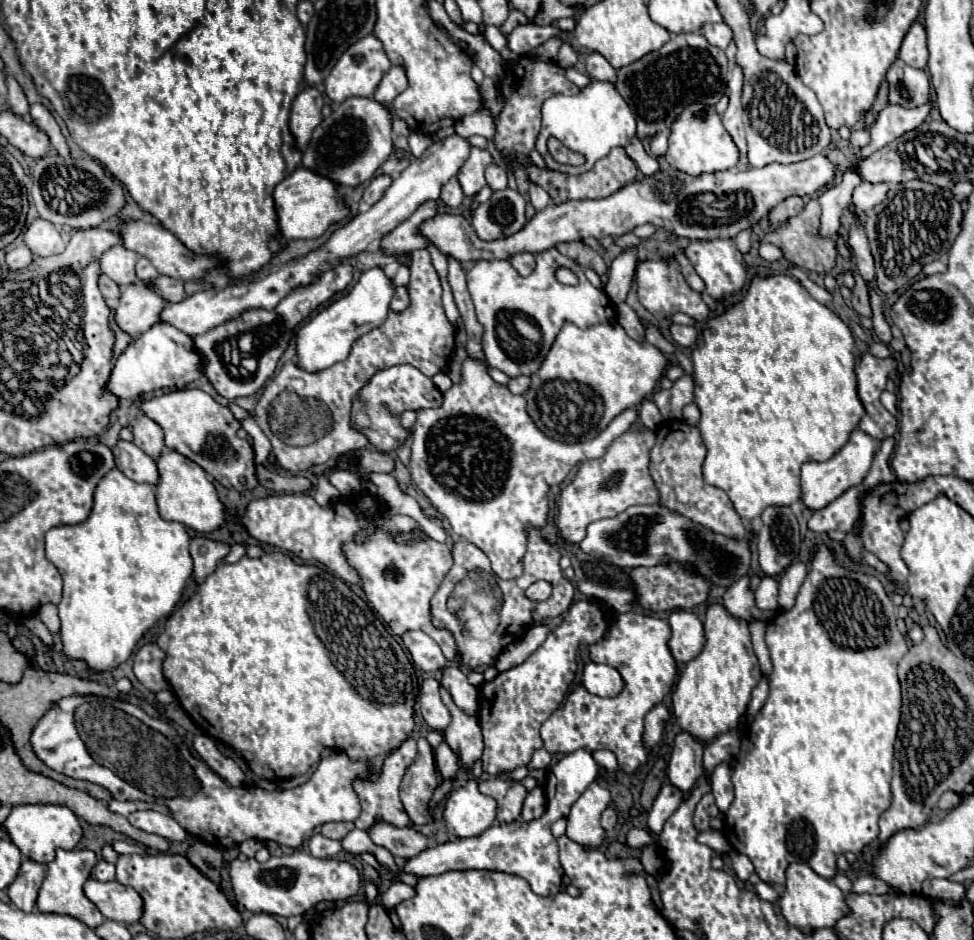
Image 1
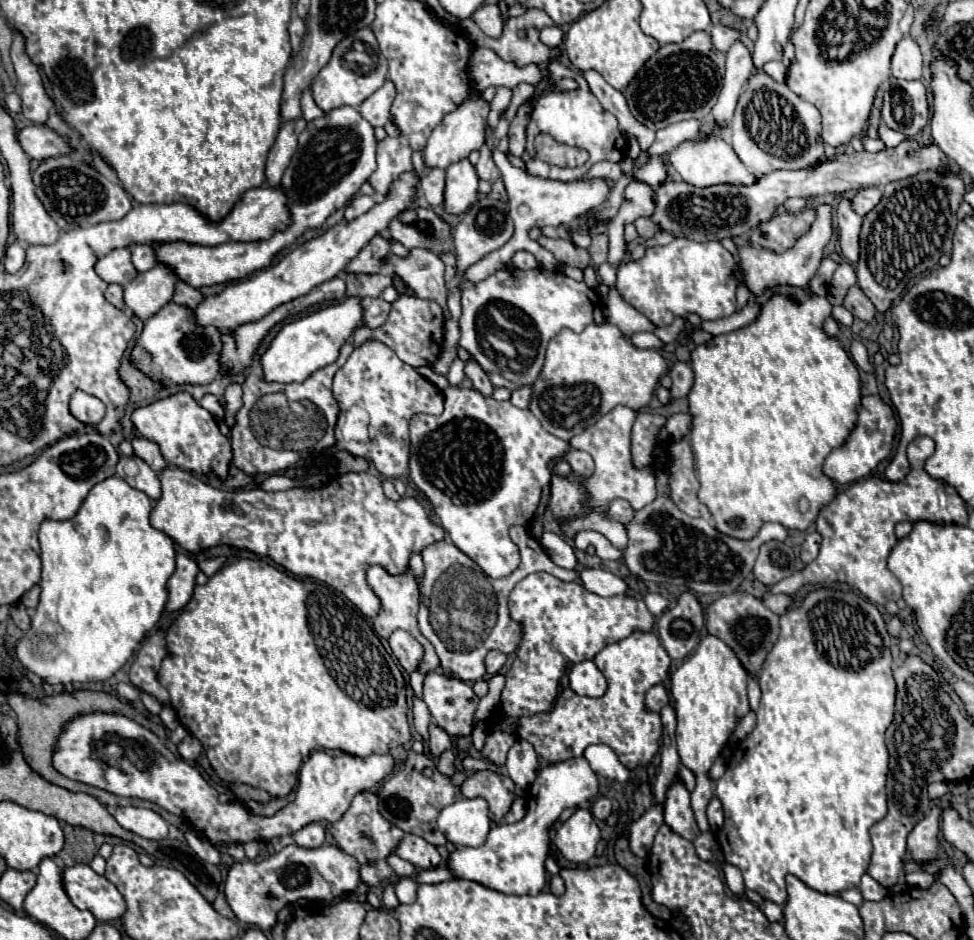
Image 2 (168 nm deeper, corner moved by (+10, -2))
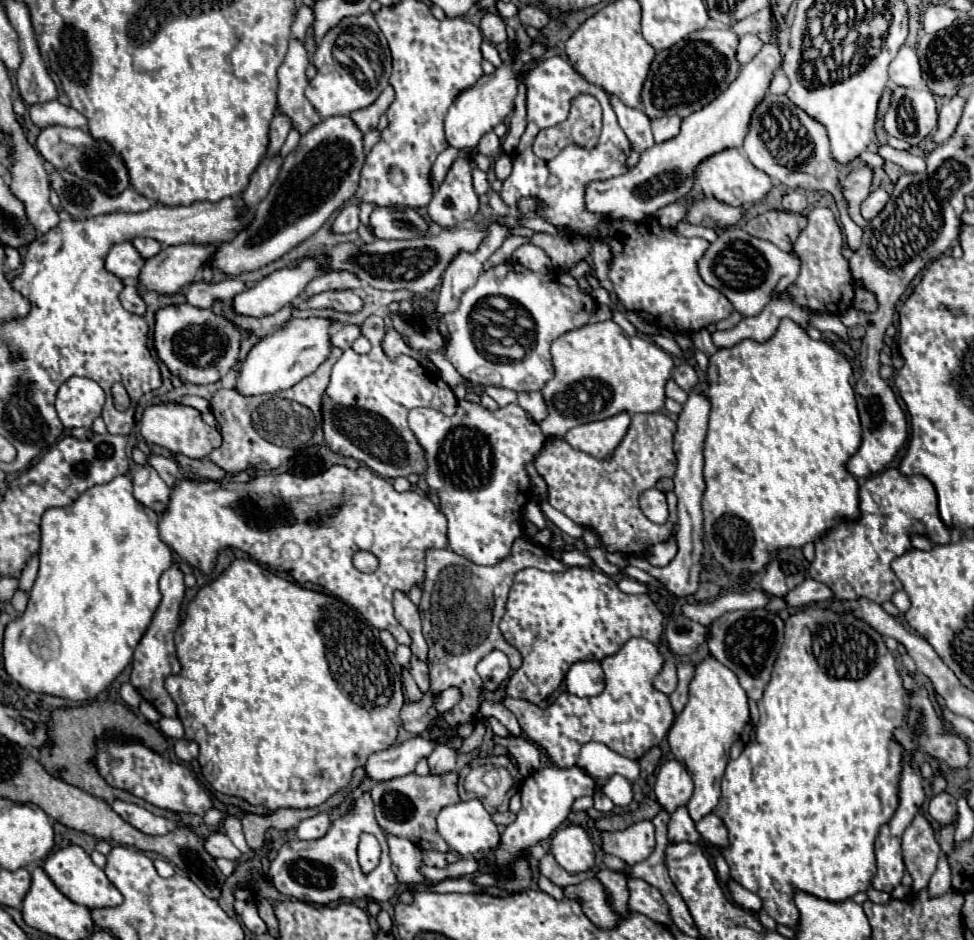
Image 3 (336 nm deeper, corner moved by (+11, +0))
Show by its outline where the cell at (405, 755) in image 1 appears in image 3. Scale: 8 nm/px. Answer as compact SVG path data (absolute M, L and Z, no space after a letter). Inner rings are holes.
M387 835L387 843L391 849L393 859L393 871L401 877L401 883L407 887L415 887L419 883L425 883L425 875L419 871L423 867L421 849L415 847L409 839L399 839L395 835Z

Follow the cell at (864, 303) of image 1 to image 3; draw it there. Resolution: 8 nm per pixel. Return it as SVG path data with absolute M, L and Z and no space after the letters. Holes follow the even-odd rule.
M857 289L855 291L855 299L853 299L853 307L859 311L875 311L879 307L877 297L867 291L867 289Z

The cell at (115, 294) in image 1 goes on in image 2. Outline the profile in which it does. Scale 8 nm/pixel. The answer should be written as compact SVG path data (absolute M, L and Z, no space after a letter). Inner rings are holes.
M108 285L104 297L106 297L106 301L110 301L114 307L124 309L124 301L122 301L122 287L120 287L120 285Z

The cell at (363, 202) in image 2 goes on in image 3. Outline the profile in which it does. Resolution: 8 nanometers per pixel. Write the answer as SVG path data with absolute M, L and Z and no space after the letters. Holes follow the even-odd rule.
M347 205L339 211L331 229L333 233L351 233L351 231L357 231L357 227L359 227L359 207Z

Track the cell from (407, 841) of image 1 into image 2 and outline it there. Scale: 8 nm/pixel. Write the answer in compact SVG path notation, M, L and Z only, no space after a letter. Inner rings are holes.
M404 835L404 839L396 845L394 853L398 857L414 863L414 867L418 867L418 869L432 869L432 867L438 867L444 863L438 849L418 835Z

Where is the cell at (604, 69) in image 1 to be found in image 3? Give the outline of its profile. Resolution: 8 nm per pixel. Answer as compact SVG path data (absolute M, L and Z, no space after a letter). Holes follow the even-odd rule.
M613 95L609 97L611 103L613 103L613 109L617 113L618 123L621 126L621 129L625 131L625 135L629 137L631 145L635 151L643 153L645 149L649 149L653 145L653 137L651 137L651 121L649 117L641 111L641 109L631 109L627 105L623 105L619 99L615 99ZM643 133L649 135L649 143L641 143L637 141Z

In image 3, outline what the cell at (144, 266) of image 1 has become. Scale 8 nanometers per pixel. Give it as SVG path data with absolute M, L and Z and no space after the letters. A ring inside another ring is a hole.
M137 237L137 239L133 239L133 245L137 247L137 251L139 251L145 259L157 255L159 249L161 249L161 243L155 241L155 239L149 239L149 237Z

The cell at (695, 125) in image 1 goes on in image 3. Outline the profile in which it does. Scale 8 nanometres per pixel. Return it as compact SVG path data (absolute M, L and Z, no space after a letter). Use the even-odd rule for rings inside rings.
M723 151L723 155L715 155L715 159L707 159L703 167L699 167L699 179L695 179L697 185L701 185L703 193L707 197L715 197L721 203L727 203L731 207L747 207L761 203L765 195L773 189L771 177L759 169L753 167L753 163L739 151Z

